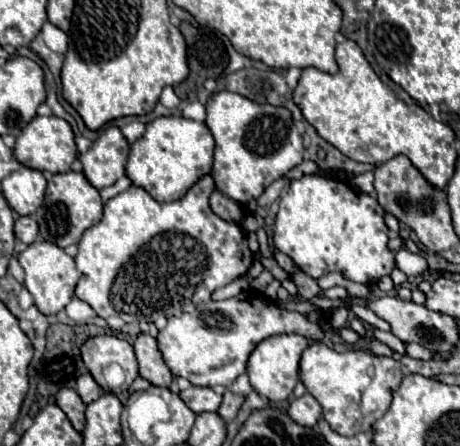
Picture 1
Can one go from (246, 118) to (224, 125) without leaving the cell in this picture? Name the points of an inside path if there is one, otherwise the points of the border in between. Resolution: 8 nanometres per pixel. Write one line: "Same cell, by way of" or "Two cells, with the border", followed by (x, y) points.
Same cell, by way of (222, 123)

